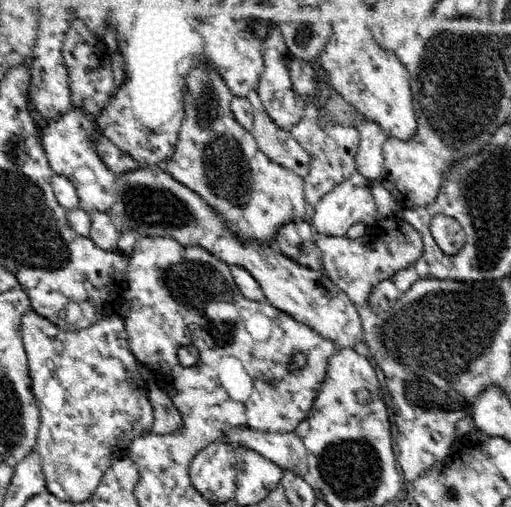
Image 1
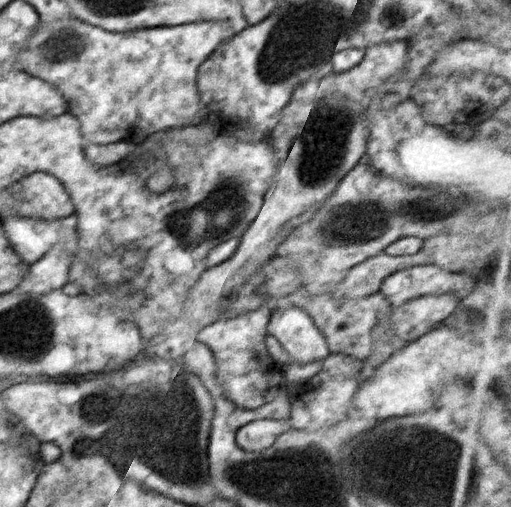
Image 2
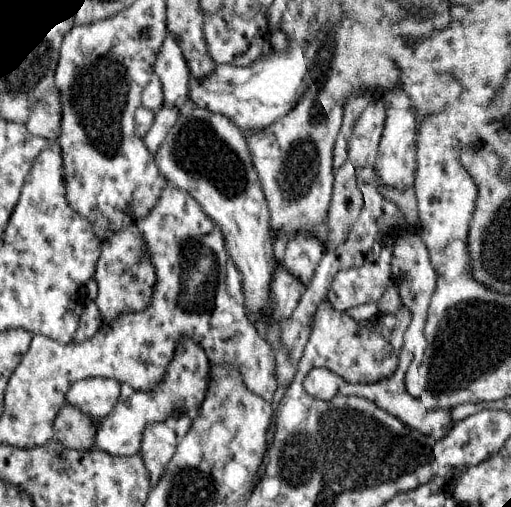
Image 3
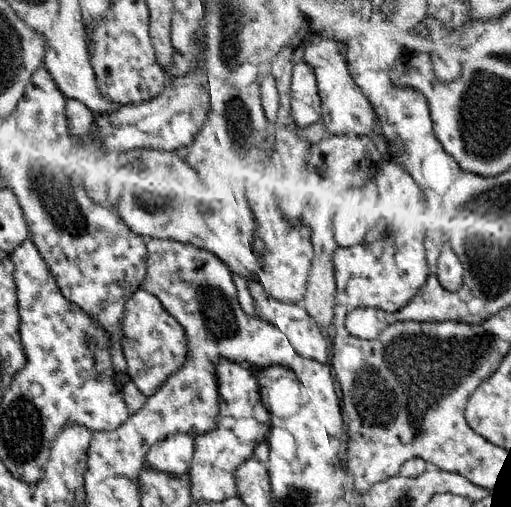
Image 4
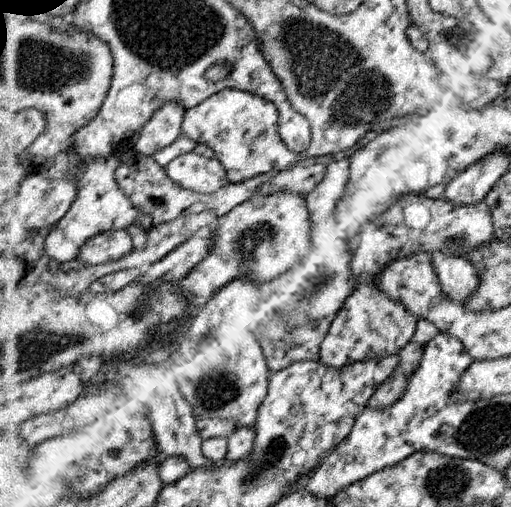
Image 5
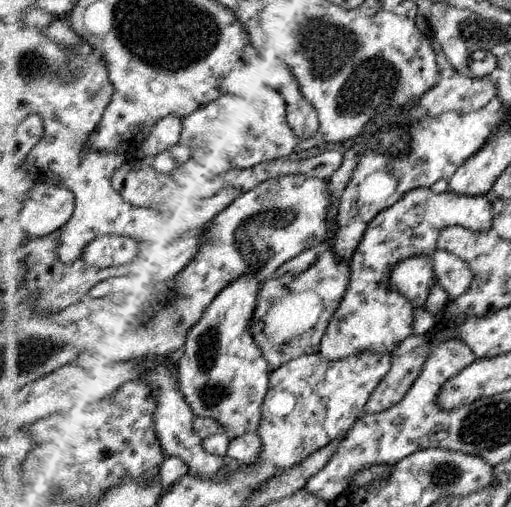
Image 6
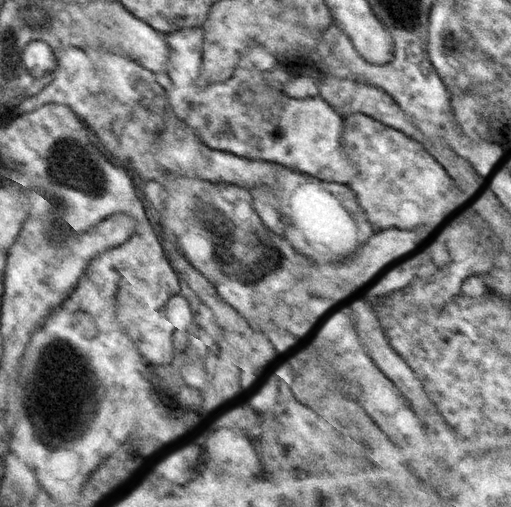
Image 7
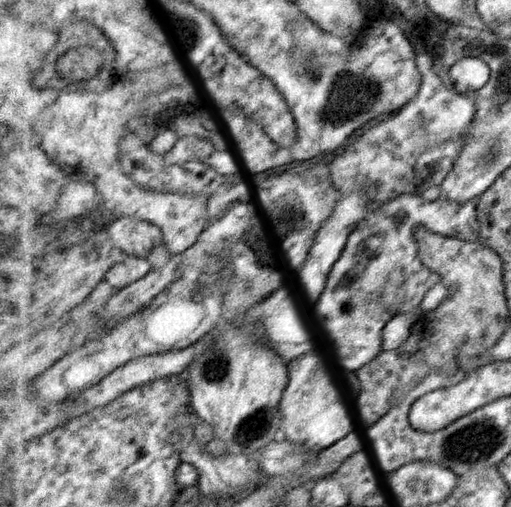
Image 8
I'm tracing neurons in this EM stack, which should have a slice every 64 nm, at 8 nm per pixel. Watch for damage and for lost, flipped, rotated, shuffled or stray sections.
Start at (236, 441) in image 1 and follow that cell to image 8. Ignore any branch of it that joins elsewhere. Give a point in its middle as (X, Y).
(492, 143)

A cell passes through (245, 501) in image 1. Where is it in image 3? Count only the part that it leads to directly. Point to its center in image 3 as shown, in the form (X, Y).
(183, 389)

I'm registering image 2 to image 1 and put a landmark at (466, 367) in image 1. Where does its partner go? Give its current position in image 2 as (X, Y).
(110, 460)

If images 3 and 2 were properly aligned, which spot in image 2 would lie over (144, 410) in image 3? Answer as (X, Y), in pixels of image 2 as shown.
(65, 247)

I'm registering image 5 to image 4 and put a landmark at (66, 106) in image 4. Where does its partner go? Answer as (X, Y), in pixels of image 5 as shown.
(168, 477)

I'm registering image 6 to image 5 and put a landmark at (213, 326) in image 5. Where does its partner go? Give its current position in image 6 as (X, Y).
(219, 312)

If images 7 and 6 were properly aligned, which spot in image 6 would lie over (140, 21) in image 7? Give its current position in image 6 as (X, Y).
(505, 168)

